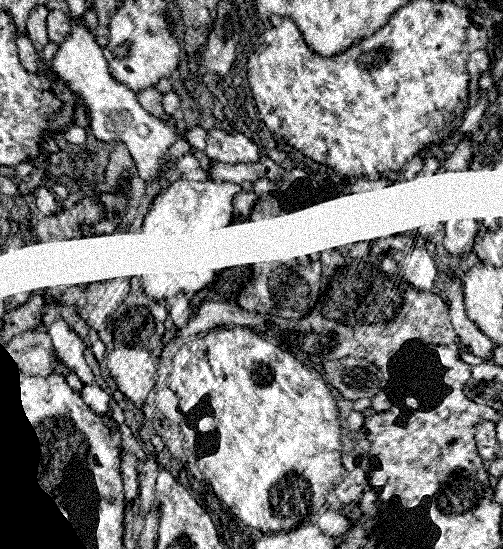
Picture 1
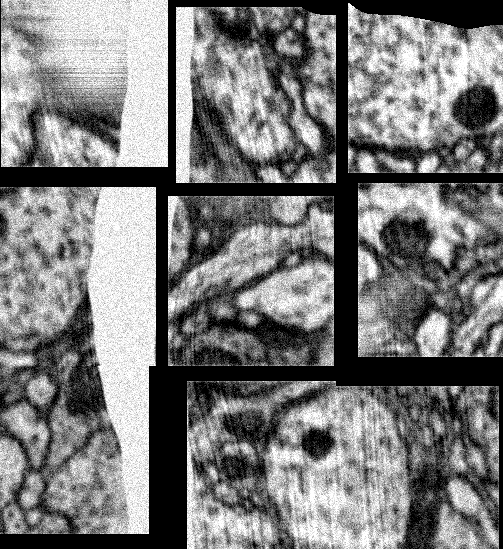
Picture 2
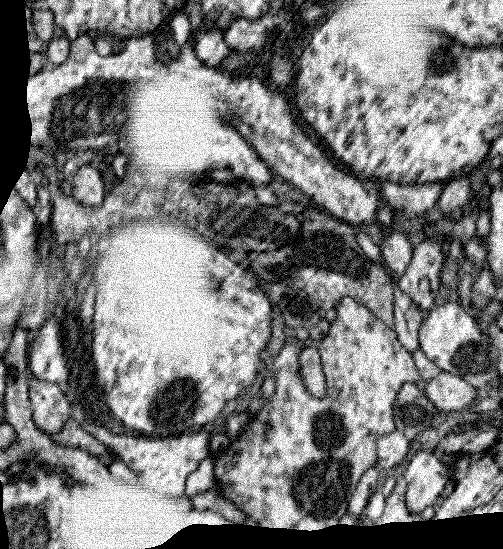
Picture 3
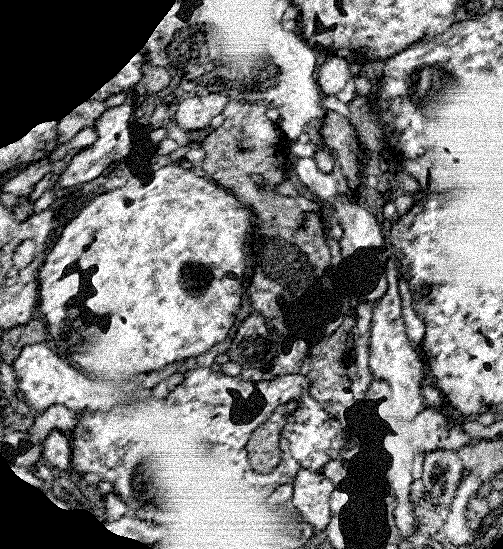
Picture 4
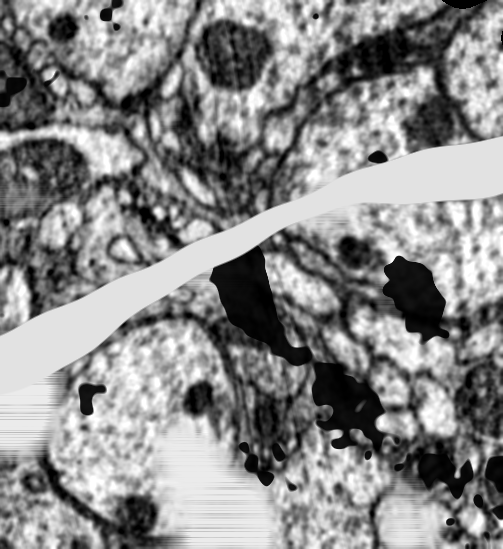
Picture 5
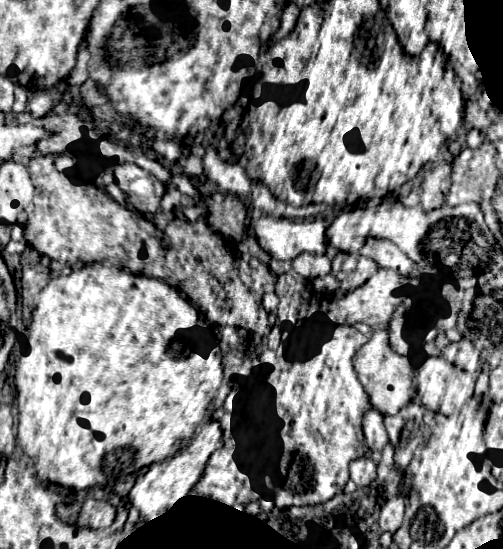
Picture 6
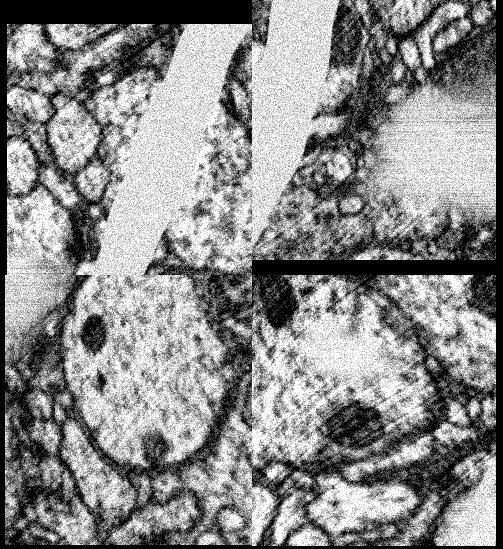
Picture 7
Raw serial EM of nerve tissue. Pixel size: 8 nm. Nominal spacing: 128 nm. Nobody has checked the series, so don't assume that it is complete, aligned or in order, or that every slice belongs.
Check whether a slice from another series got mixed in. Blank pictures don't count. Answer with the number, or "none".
none

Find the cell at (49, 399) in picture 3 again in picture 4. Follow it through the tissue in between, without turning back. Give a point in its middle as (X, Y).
(20, 185)

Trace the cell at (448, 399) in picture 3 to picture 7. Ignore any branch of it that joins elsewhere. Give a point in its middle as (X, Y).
(73, 135)

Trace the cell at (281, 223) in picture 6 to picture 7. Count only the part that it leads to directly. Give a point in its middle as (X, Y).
(349, 507)

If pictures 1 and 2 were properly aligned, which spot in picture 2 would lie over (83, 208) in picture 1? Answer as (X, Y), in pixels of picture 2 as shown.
(415, 211)

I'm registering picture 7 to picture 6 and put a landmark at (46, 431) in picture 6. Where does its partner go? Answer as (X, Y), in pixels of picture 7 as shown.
(199, 396)

